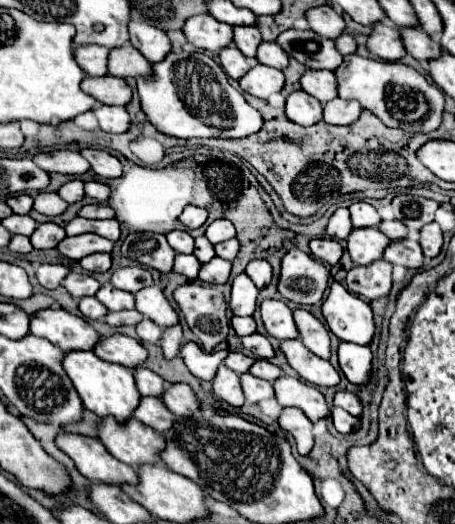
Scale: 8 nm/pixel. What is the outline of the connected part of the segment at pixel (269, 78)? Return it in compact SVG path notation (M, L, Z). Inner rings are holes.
M257 64L255 68L251 68L241 80L239 80L241 88L245 92L249 92L255 98L263 98L267 100L271 94L281 92L285 86L285 76L281 70L273 70L271 66L265 64Z

